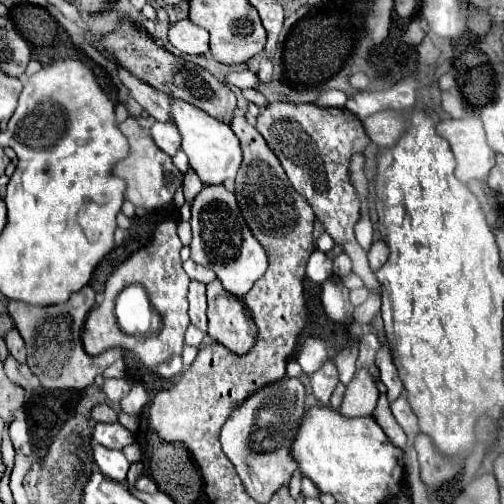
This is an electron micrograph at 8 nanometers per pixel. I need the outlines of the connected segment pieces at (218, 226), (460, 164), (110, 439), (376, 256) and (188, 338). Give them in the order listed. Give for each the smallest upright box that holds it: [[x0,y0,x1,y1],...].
[[191,186,267,298],[437,116,495,182],[93,424,135,450],[369,240,389,272],[185,326,205,346]]

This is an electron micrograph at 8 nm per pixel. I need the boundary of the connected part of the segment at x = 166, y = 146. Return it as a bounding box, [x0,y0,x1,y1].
[151,122,181,156]

